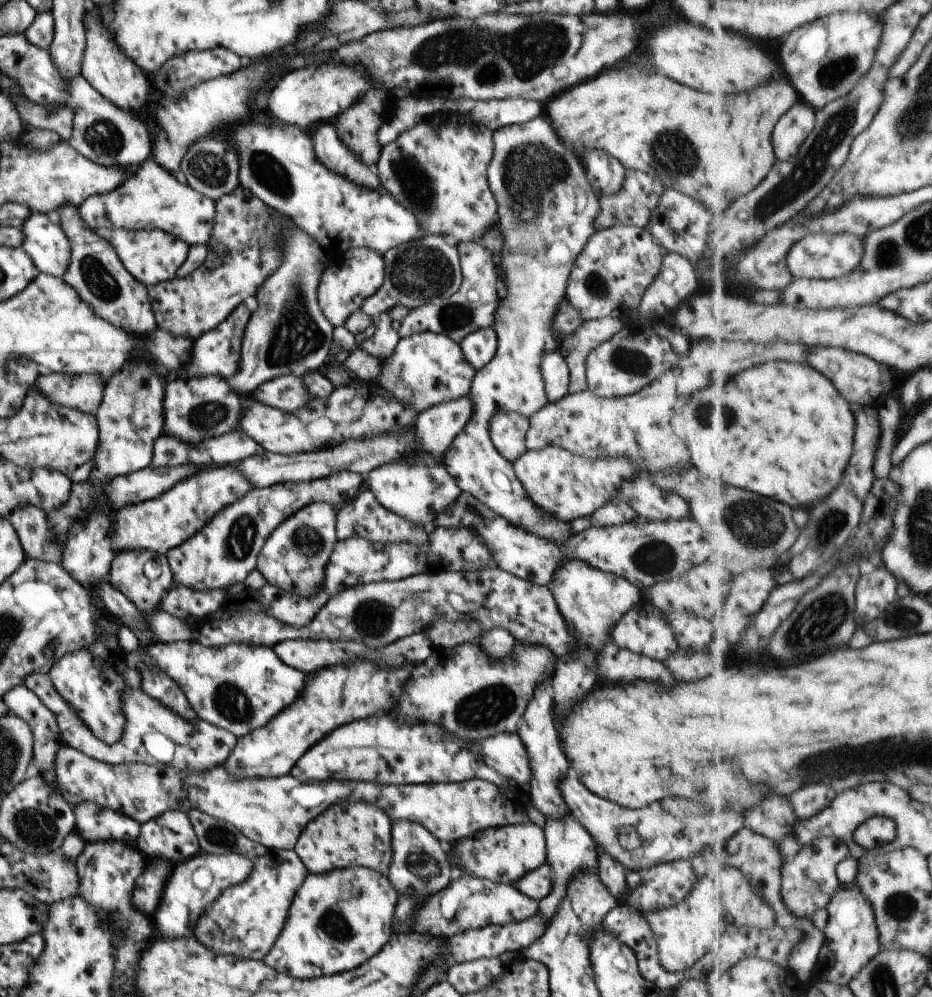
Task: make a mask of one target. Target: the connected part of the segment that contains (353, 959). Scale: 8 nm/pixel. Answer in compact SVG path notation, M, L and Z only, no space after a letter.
M346 867L316 875L309 873L292 900L287 918L278 939L263 962L270 969L297 980L346 973L365 964L390 943L398 893L386 875L362 867Z

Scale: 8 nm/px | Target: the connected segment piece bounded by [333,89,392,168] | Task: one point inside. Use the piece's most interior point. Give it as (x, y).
(357, 127)

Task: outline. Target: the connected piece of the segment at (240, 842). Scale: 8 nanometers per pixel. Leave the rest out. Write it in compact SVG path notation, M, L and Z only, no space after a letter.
M190 809L186 814L203 853L216 856L237 853L249 860L254 860L263 856L268 850L262 844L243 836L229 823L211 818L200 810Z

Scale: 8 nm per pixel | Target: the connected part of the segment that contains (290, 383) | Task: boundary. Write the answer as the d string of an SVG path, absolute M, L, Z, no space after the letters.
M283 375L258 386L251 398L271 408L296 413L308 405L312 396L302 378Z

